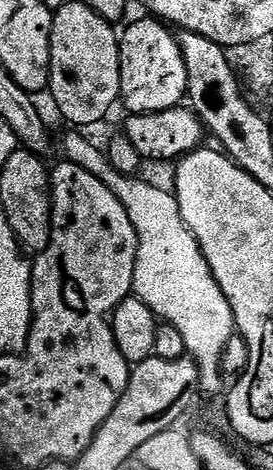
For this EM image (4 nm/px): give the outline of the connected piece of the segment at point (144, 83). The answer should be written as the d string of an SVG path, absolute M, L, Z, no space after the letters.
M150 16L143 19L143 22L134 22L126 31L121 31L118 44L120 102L127 106L130 114L173 110L186 98L187 73L175 35L161 21Z

